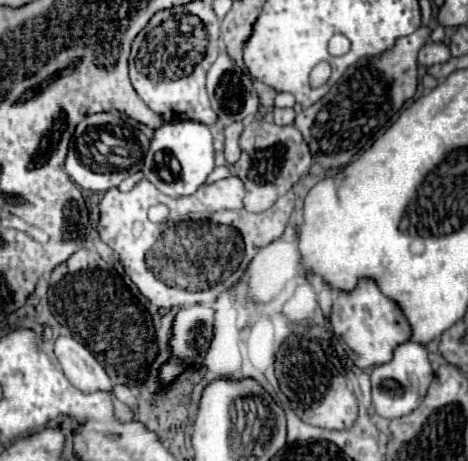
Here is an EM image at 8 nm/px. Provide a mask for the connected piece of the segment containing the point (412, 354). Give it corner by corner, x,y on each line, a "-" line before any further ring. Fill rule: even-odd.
411,340
397,346
391,362
375,366
371,370
371,396
373,396
375,412
387,420
401,418
401,416
413,412
421,404
431,378
433,378
433,368
429,364
425,346
411,342

